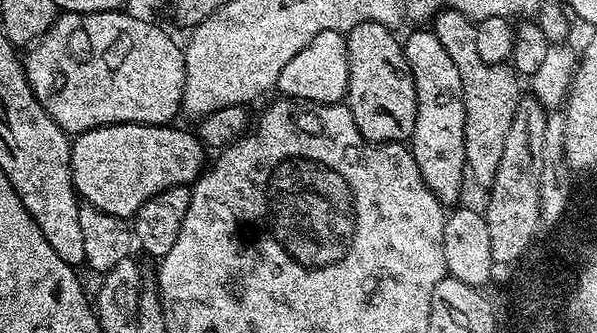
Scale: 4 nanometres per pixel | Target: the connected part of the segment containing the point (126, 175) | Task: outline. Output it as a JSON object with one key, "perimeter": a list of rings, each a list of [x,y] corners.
{"perimeter":[[[103,124],[88,132],[80,132],[71,140],[71,177],[75,191],[84,205],[124,218],[134,217],[137,209],[153,194],[173,186],[192,185],[203,174],[205,149],[194,131],[186,132],[165,124]]]}

